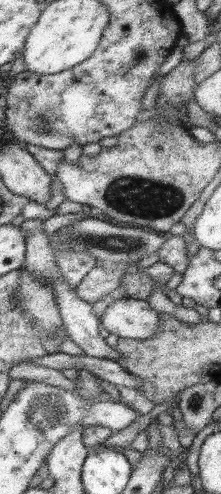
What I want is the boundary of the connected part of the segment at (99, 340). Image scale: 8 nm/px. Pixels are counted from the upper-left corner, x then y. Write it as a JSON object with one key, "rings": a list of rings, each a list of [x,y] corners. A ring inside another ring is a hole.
{"rings":[[[55,280],[55,294],[57,294],[57,306],[63,320],[65,334],[77,344],[77,348],[91,358],[99,360],[111,360],[119,362],[123,360],[123,354],[107,346],[105,338],[99,336],[101,318],[95,316],[89,302],[81,300],[75,290],[69,288],[63,280]]]}

